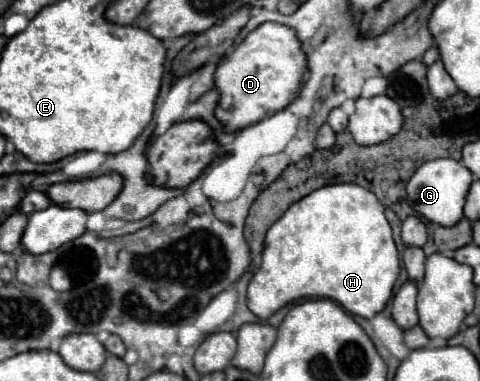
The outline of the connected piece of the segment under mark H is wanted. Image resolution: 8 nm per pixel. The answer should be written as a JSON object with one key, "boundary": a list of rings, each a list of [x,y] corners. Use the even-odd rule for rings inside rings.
{"boundary":[[[353,183],[325,185],[293,203],[267,231],[263,263],[255,271],[247,289],[249,309],[265,321],[291,301],[303,297],[327,297],[343,305],[351,315],[371,319],[381,313],[391,299],[393,285],[399,277],[399,253],[391,235],[391,225],[383,211],[383,205],[371,191]]]}

